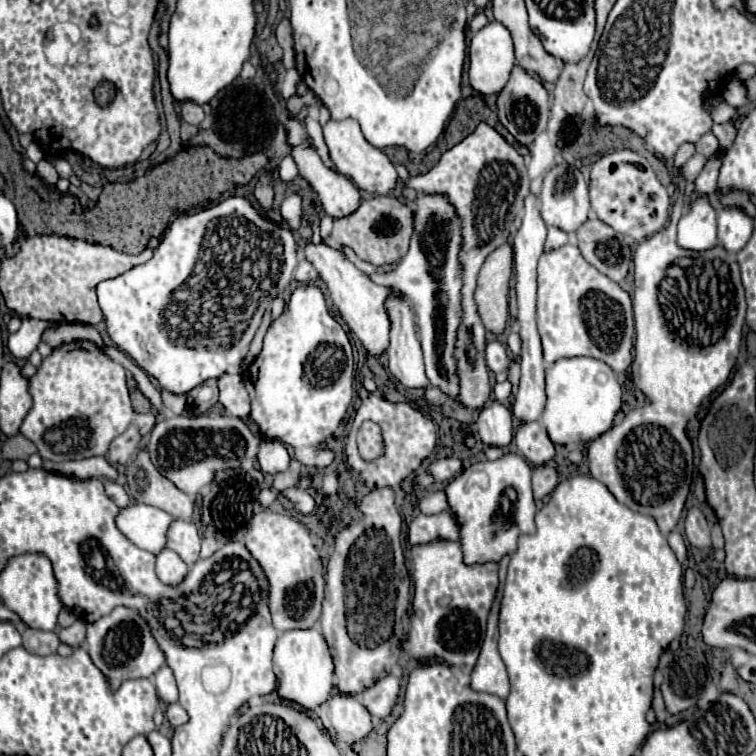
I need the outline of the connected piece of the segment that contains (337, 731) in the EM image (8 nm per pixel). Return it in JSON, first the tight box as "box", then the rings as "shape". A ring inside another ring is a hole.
{"box":[318,694,372,744],"shape":[[[346,694],[332,696],[318,708],[318,718],[330,736],[344,744],[360,742],[372,730],[370,712],[354,698]]]}

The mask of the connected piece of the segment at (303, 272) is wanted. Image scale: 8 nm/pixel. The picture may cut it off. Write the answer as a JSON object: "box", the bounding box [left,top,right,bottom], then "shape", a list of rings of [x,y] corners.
{"box":[296,258,318,282],"shape":[[[302,258],[300,262],[298,262],[298,268],[296,268],[296,280],[300,280],[300,282],[310,282],[312,278],[316,278],[318,274],[316,274],[316,270],[312,268],[312,264],[306,260],[306,258]]]}

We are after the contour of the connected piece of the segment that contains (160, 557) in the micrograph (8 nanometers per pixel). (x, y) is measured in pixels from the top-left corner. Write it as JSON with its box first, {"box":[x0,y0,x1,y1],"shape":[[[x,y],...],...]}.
{"box":[156,548,188,584],"shape":[[[164,548],[156,554],[156,576],[164,584],[178,584],[178,580],[184,580],[186,572],[188,572],[188,566],[176,552],[170,552],[168,548]]]}

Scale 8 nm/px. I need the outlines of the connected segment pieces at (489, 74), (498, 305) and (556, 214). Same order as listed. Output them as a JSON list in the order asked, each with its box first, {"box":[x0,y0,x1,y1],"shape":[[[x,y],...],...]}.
[{"box":[468,22,516,94],"shape":[[[500,22],[486,24],[482,30],[478,30],[472,36],[470,46],[468,46],[468,56],[470,56],[468,76],[470,76],[472,88],[478,90],[480,94],[498,94],[506,86],[510,72],[516,64],[514,48],[512,48],[512,36],[510,36],[508,28],[502,26]]]},{"box":[474,244,514,334],"shape":[[[510,244],[496,248],[484,262],[478,274],[478,288],[474,300],[486,330],[500,334],[508,320],[508,282],[514,268],[514,254]]]},{"box":[540,164,590,234],"shape":[[[568,164],[554,166],[544,178],[544,186],[540,194],[540,212],[542,212],[542,220],[546,226],[556,226],[568,234],[576,232],[588,220],[588,212],[590,212],[588,184],[582,172]]]}]

